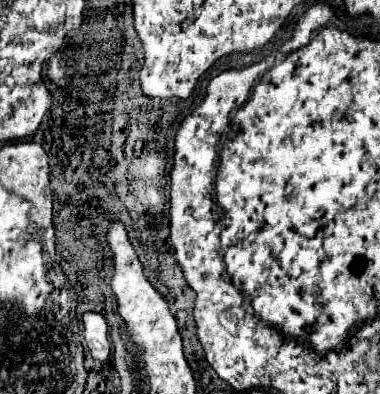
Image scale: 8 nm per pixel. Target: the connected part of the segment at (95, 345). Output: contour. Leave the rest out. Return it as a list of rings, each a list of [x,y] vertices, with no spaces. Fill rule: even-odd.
[[[84,312],[82,324],[84,324],[84,340],[88,344],[90,354],[94,358],[108,358],[110,336],[108,336],[108,324],[104,316],[98,312]]]

